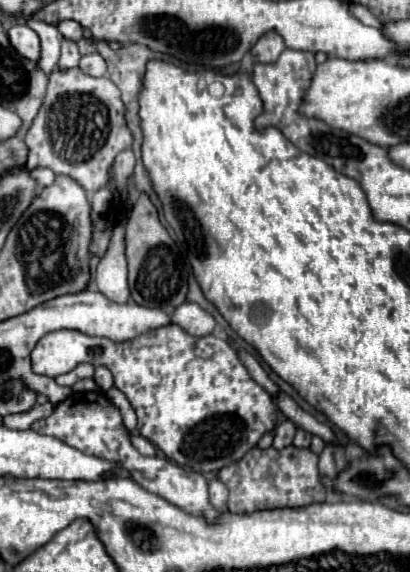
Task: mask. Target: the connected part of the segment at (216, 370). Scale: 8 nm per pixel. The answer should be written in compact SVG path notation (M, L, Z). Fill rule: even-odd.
M176 324L154 328L142 336L136 336L134 340L120 344L108 338L82 334L78 330L56 330L38 340L30 358L32 370L50 378L66 374L82 362L106 366L114 376L114 386L128 396L132 408L138 414L138 432L156 444L170 460L194 472L214 474L220 468L240 460L250 448L258 444L260 436L272 432L276 426L278 406L274 404L274 398L264 388L260 392L260 386L250 378L234 348L226 340L220 340L212 334L202 338L190 336Z

